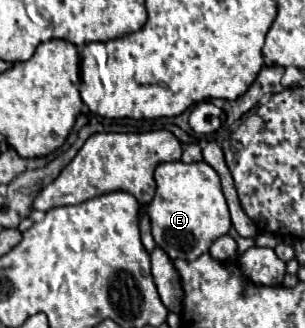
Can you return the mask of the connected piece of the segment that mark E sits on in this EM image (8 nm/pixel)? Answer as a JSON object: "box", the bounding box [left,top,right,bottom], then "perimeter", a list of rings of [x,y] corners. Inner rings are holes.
{"box":[147,160,231,260],"perimeter":[[[181,160],[177,162],[161,162],[155,168],[155,182],[157,182],[157,192],[151,204],[147,206],[147,216],[151,220],[151,234],[157,246],[167,252],[169,258],[183,258],[183,260],[195,260],[201,254],[209,250],[215,238],[223,236],[231,228],[231,218],[229,218],[229,208],[221,190],[219,174],[207,164],[207,162],[191,162],[185,164]]]}

